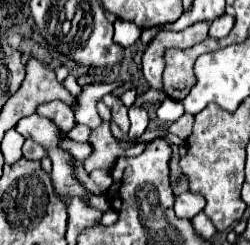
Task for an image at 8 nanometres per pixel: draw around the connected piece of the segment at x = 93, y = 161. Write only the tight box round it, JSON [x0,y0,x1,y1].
[84,101,146,173]

